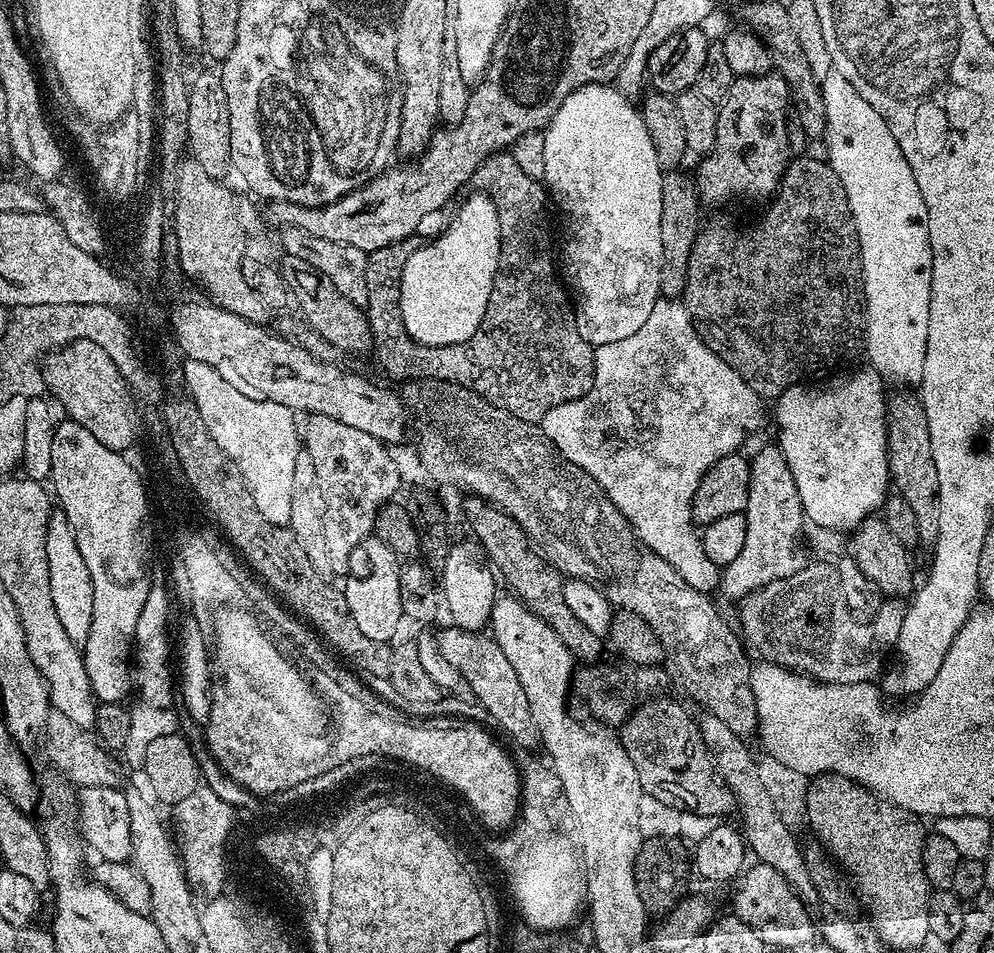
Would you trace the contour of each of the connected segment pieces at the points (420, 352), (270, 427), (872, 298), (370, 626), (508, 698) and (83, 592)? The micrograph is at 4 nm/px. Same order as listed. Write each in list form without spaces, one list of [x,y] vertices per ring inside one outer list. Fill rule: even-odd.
[[[505,150],[486,158],[486,162],[482,162],[482,166],[474,170],[471,183],[476,184],[475,187],[494,202],[502,237],[502,263],[496,271],[496,281],[480,328],[466,342],[454,346],[426,346],[414,342],[414,338],[406,334],[406,326],[400,313],[400,279],[406,266],[406,258],[410,258],[414,244],[411,239],[394,242],[390,246],[382,246],[382,250],[368,253],[366,258],[368,297],[363,307],[368,313],[374,356],[380,359],[385,374],[393,376],[399,382],[449,380],[451,384],[460,384],[476,392],[514,418],[539,422],[547,412],[554,410],[554,406],[582,398],[591,390],[596,373],[596,354],[593,345],[588,344],[582,334],[578,334],[576,313],[568,316],[568,308],[564,308],[564,296],[560,296],[560,288],[556,288],[556,280],[552,280],[552,260],[549,264],[536,264],[538,260],[542,262],[542,242],[554,240],[550,220],[542,220],[538,208],[528,208],[528,204],[532,204],[532,198],[536,196],[534,190],[540,182],[523,172],[518,167],[518,162],[514,162],[511,151]]]
[[[185,359],[183,376],[188,387],[187,395],[194,402],[200,400],[202,415],[204,420],[208,420],[212,436],[216,436],[226,454],[234,457],[234,462],[240,463],[242,478],[248,479],[261,521],[288,525],[290,497],[294,491],[294,462],[302,450],[302,432],[298,424],[296,428],[297,417],[292,409],[278,406],[278,402],[255,400],[246,398],[246,394],[238,394],[238,390],[234,390],[234,386],[214,370],[214,366],[206,366],[206,362]]]
[[[835,70],[829,71],[823,77],[820,93],[826,106],[826,124],[828,126],[826,133],[828,153],[826,153],[826,159],[832,165],[834,174],[838,174],[838,178],[842,182],[842,190],[846,190],[848,208],[852,211],[852,221],[856,227],[858,242],[860,243],[860,274],[864,285],[864,306],[866,309],[864,317],[864,352],[866,357],[868,356],[869,362],[872,363],[869,365],[885,381],[891,382],[893,380],[896,386],[907,385],[904,384],[907,380],[918,382],[922,378],[922,366],[926,366],[926,338],[930,330],[930,302],[932,301],[932,251],[930,250],[926,202],[918,190],[918,182],[914,182],[914,174],[894,138],[894,134],[890,134],[890,126],[886,122],[886,118],[882,118],[882,114],[878,114],[878,110],[874,110],[874,106],[870,106],[870,102],[866,102],[866,98],[862,98],[862,94],[858,94],[858,90],[854,90],[854,86],[850,86],[850,82],[846,82],[846,78]]]
[[[374,534],[367,540],[358,542],[348,556],[346,571],[349,580],[342,584],[353,629],[367,639],[392,642],[397,639],[396,631],[402,625],[402,598],[400,597],[400,566],[402,560],[386,542]]]
[[[448,626],[448,629],[437,633],[436,641],[447,664],[453,666],[454,670],[460,674],[461,681],[465,685],[468,684],[487,714],[506,734],[505,737],[510,740],[538,742],[538,733],[530,714],[526,692],[522,688],[518,674],[514,671],[514,666],[507,661],[506,654],[491,635]]]
[[[53,510],[46,526],[46,570],[50,570],[50,599],[54,601],[54,610],[62,621],[70,642],[82,646],[90,635],[90,621],[94,618],[94,582],[90,578],[90,570],[86,562],[82,562],[82,554],[78,551],[78,540],[74,538],[74,530],[70,530],[70,522],[66,514]]]

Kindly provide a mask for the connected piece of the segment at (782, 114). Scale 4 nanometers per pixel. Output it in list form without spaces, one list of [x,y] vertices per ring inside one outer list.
[[[779,72],[733,79],[730,94],[718,105],[716,144],[694,171],[701,205],[775,197],[790,159],[788,116],[790,120],[790,93]]]

